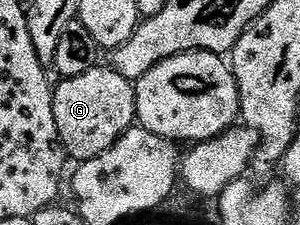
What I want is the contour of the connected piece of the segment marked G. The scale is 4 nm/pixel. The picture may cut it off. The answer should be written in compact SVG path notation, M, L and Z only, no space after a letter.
M96 65L88 72L68 79L60 78L53 87L53 117L57 121L57 133L63 143L63 149L72 160L92 159L105 149L109 149L136 122L135 118L135 83L121 77L109 65Z

